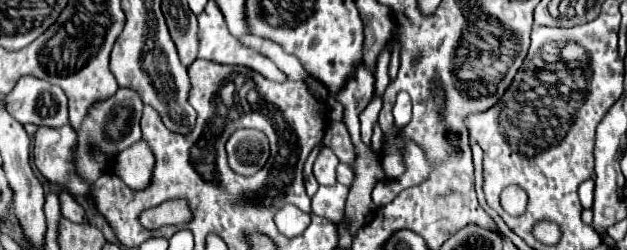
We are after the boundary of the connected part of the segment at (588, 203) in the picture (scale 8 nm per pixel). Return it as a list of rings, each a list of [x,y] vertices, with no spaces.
[[[589,178],[585,180],[578,188],[578,195],[583,209],[591,209],[594,200],[595,180]]]

